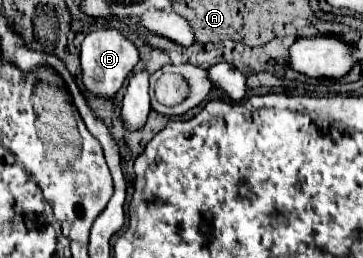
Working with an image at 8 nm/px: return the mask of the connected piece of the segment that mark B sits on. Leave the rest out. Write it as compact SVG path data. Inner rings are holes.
M104 28L94 30L84 38L80 58L82 58L84 86L102 98L110 98L122 88L124 80L138 64L138 48L124 36L120 28Z

